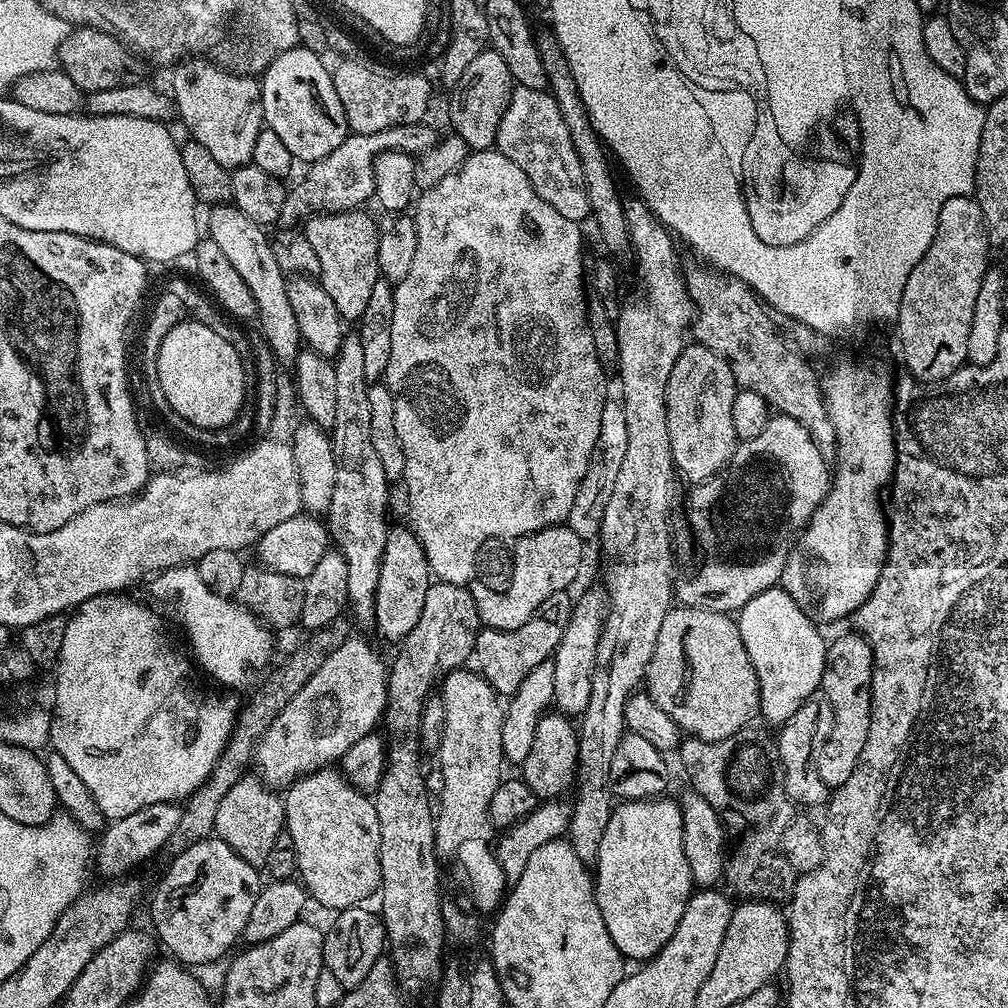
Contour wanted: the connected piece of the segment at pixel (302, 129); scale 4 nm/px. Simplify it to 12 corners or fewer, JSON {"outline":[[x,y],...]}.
{"outline":[[297,46],[259,77],[265,125],[296,162],[350,135],[321,53]]}

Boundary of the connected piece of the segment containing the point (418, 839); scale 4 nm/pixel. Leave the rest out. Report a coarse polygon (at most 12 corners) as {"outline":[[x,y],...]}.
{"outline":[[429,583],[388,670],[388,766],[374,794],[394,971],[446,968],[424,703],[473,659],[465,585]]}

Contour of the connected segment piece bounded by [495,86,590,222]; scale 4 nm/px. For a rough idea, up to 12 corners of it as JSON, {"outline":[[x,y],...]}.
{"outline":[[513,87],[495,147],[558,214],[589,219],[551,92]]}

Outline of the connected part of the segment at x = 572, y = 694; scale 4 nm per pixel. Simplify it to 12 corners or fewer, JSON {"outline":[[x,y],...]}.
{"outline":[[603,591],[572,605],[550,659],[554,704],[569,718],[590,702],[604,625]]}

